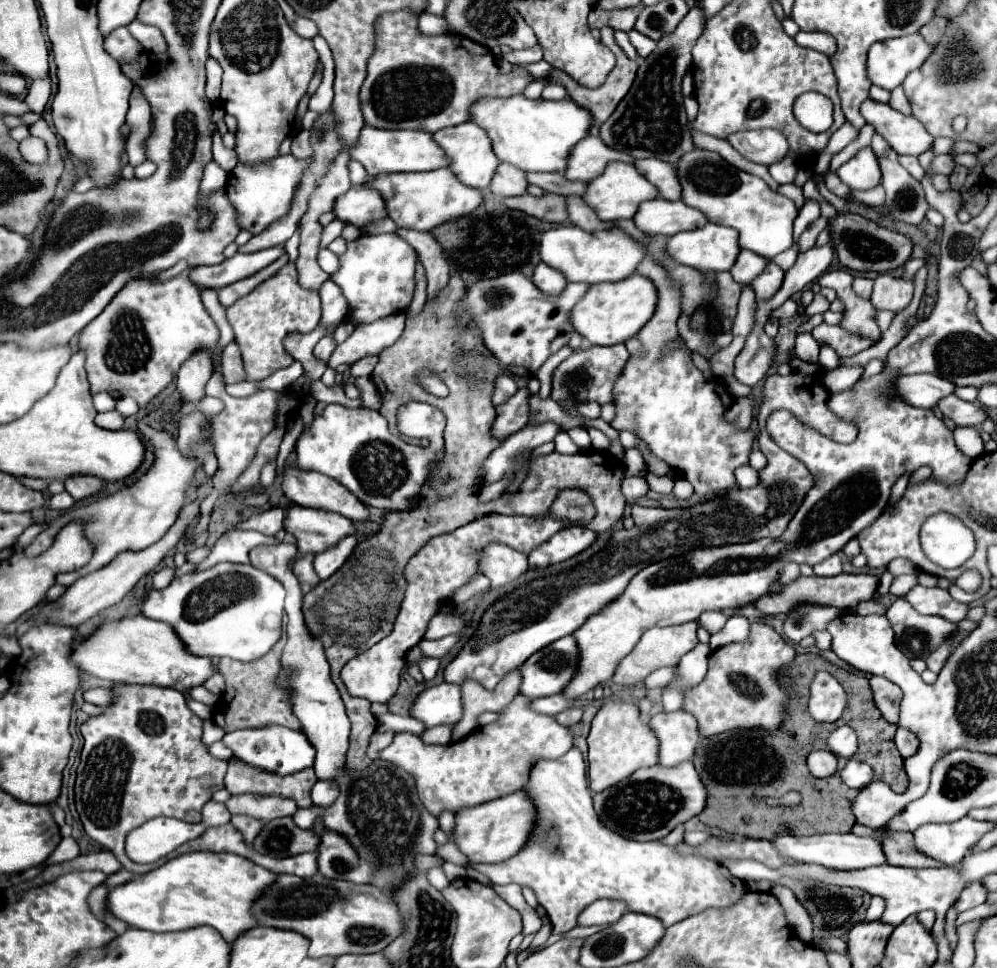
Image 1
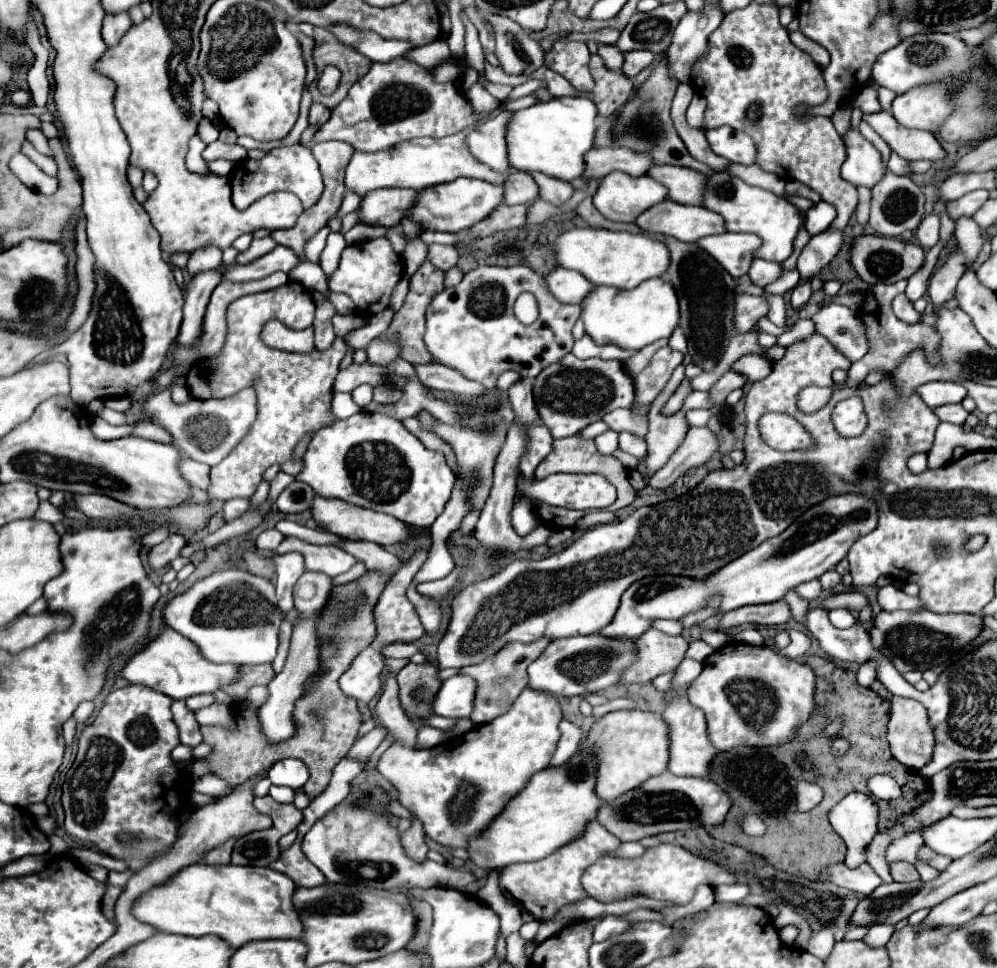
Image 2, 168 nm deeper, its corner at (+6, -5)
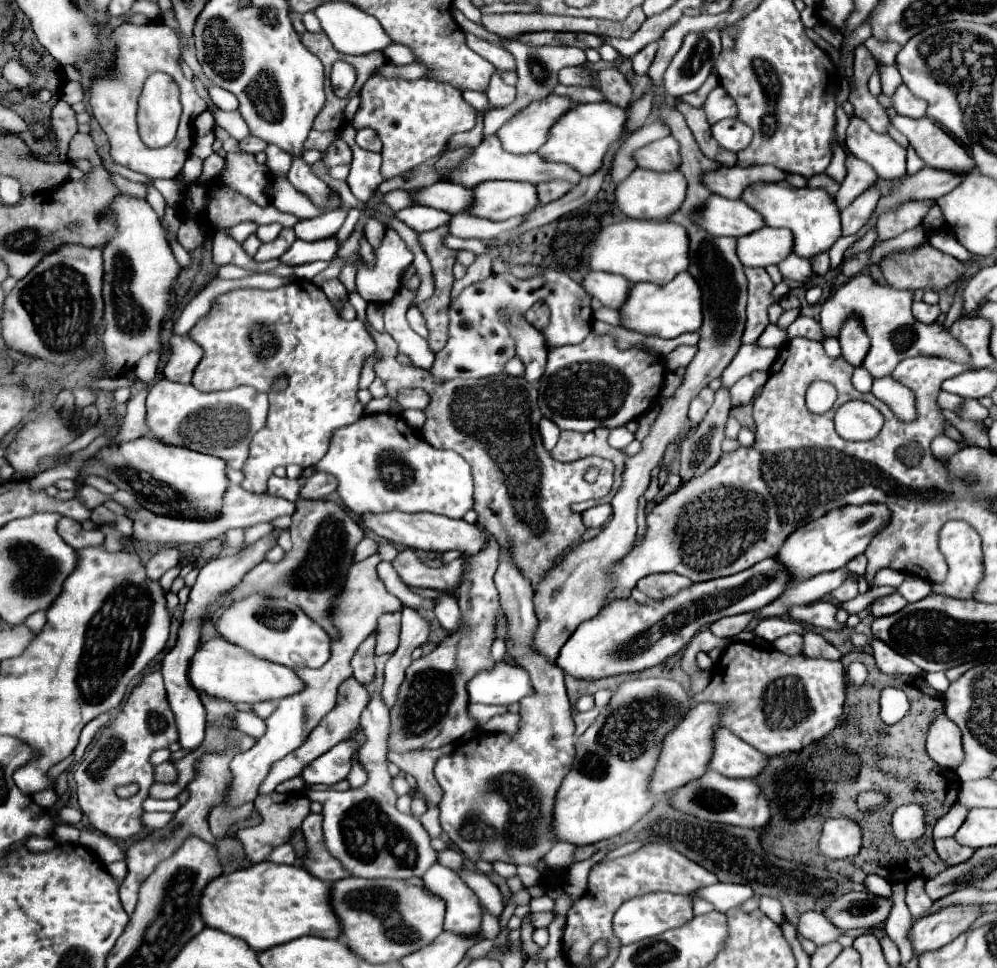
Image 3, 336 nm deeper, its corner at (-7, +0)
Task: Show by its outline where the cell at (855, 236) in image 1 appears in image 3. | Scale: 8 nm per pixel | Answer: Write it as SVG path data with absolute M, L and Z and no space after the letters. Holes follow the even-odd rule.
M924 245L924 247L912 249L912 251L898 251L898 253L892 251L878 263L878 267L890 287L906 289L906 291L916 291L916 289L942 291L942 289L950 287L952 283L960 281L966 273L966 265L962 261L934 249L932 245Z

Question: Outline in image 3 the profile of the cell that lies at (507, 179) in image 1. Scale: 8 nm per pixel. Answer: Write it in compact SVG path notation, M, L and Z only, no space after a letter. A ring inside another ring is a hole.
M546 181L546 183L540 183L538 185L538 197L540 197L540 203L550 203L550 201L556 201L558 197L566 195L574 185L566 183L566 181Z

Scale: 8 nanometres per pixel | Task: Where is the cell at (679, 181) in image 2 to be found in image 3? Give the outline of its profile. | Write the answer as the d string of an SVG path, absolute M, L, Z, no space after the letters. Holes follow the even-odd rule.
M754 165L754 167L720 167L704 175L706 187L726 199L740 199L746 187L754 183L778 183L784 181L786 173L774 165Z

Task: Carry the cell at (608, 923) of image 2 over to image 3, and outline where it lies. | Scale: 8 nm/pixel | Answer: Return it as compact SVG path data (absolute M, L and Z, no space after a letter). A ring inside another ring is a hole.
M648 893L646 897L636 897L626 901L614 915L614 933L622 941L622 945L642 941L648 937L656 937L666 929L676 929L694 917L692 913L692 897L690 895L674 895L674 893Z

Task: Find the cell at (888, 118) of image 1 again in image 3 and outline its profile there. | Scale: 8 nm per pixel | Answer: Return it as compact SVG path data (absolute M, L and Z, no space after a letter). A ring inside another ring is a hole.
M896 115L892 125L908 137L910 145L928 167L952 173L972 173L976 169L974 159L966 153L966 149L928 117L908 119Z

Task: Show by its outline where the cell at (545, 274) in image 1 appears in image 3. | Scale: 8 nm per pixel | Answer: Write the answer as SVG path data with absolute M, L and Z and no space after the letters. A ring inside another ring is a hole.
M590 271L584 279L584 289L588 295L600 299L602 305L610 309L620 309L622 301L628 297L632 289L632 283L626 281L626 277L602 271Z

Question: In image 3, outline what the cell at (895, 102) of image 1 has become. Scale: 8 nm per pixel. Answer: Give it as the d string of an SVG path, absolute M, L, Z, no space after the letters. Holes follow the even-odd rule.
M878 63L878 71L880 71L880 81L882 81L882 93L892 97L894 87L898 87L902 83L896 65L882 65L882 63Z

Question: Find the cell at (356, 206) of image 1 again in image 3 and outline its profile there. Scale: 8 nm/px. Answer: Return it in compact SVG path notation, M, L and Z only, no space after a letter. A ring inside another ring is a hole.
M436 181L434 185L422 187L414 193L420 205L428 205L434 209L440 209L448 215L466 213L472 205L472 189L466 189L464 185L452 183L452 181Z

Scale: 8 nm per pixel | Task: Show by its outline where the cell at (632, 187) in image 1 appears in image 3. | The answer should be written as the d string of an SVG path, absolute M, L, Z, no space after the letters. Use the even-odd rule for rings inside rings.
M638 167L616 187L616 201L620 211L630 219L664 221L664 219L670 219L670 215L682 207L686 199L686 185L688 183L680 171L658 173L658 171Z

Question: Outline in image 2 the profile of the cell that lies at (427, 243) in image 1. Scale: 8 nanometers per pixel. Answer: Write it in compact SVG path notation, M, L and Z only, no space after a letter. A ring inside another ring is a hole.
M429 244L427 260L433 266L437 266L439 270L447 272L449 268L453 268L457 264L457 250L453 246L445 246L445 244Z

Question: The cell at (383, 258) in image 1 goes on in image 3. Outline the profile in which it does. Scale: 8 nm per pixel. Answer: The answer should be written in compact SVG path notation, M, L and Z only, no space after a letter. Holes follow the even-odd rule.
M388 227L380 249L376 249L376 267L368 269L366 265L360 265L360 269L358 269L356 285L358 285L358 293L362 295L362 299L366 299L368 303L386 303L386 301L390 301L390 297L394 297L394 293L400 287L400 273L412 261L414 261L414 253L408 249L408 245L402 241L402 237L394 229Z

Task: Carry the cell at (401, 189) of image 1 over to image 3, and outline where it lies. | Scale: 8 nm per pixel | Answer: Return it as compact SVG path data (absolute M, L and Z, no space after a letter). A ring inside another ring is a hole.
M484 181L474 187L470 215L490 221L506 221L526 215L540 205L536 185L520 181Z

